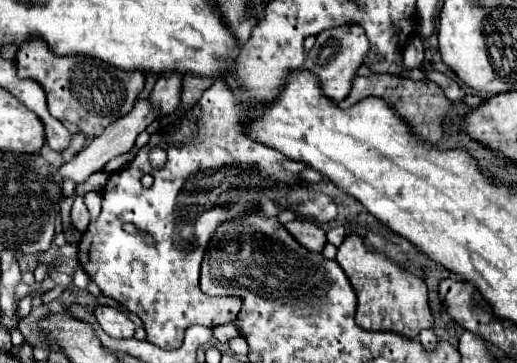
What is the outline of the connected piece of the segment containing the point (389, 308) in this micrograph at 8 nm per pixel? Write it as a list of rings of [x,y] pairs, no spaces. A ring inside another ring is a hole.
[[[349,234],[337,250],[337,262],[345,270],[355,294],[357,314],[355,322],[371,332],[395,332],[415,340],[423,328],[433,328],[433,316],[427,304],[427,286],[421,278],[405,272],[379,252],[365,248],[361,236]]]

